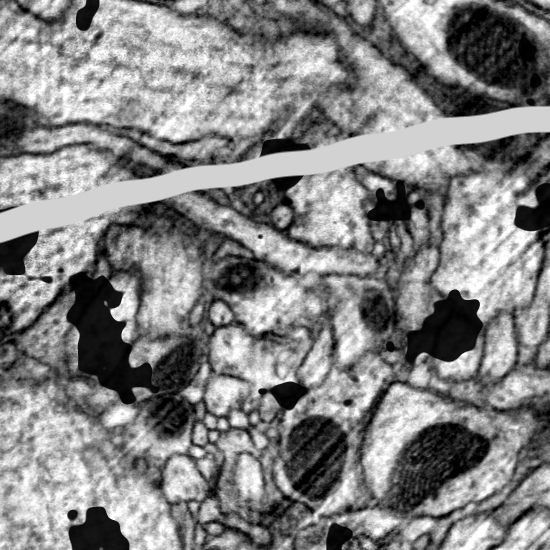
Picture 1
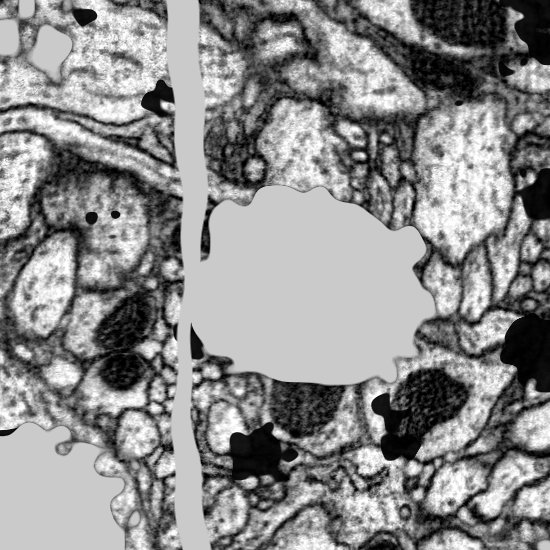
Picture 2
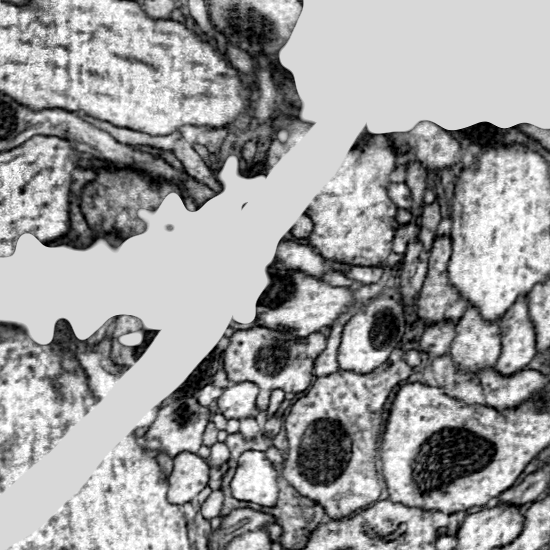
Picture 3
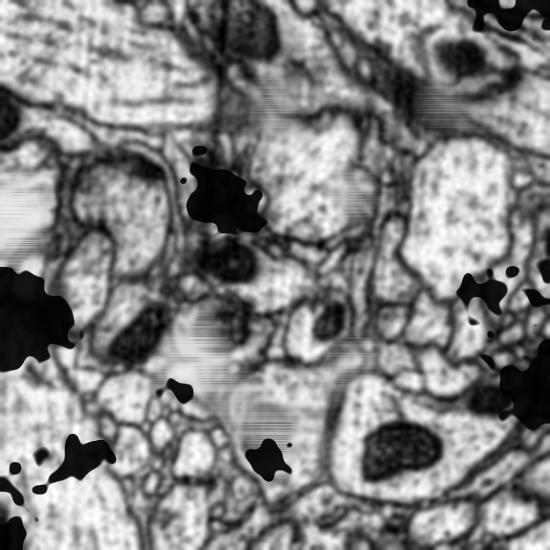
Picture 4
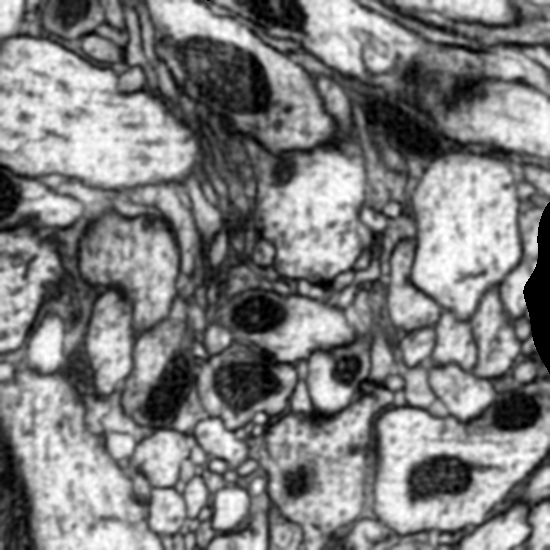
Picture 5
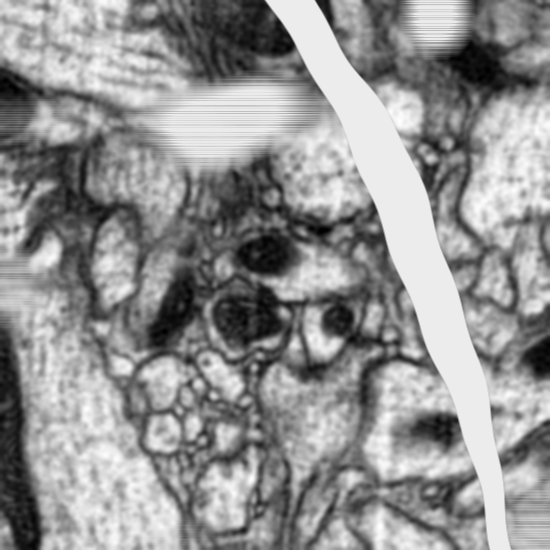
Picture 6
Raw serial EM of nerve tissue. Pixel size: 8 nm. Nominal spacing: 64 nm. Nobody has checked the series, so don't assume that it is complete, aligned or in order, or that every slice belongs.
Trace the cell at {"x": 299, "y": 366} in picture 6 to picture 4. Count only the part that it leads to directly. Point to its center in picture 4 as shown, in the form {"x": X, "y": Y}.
{"x": 276, "y": 350}

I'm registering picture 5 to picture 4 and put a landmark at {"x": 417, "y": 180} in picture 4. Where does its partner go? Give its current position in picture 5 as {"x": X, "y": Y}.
{"x": 420, "y": 209}

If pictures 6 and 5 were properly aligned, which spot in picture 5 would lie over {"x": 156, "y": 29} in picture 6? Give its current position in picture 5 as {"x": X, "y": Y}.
{"x": 137, "y": 100}

